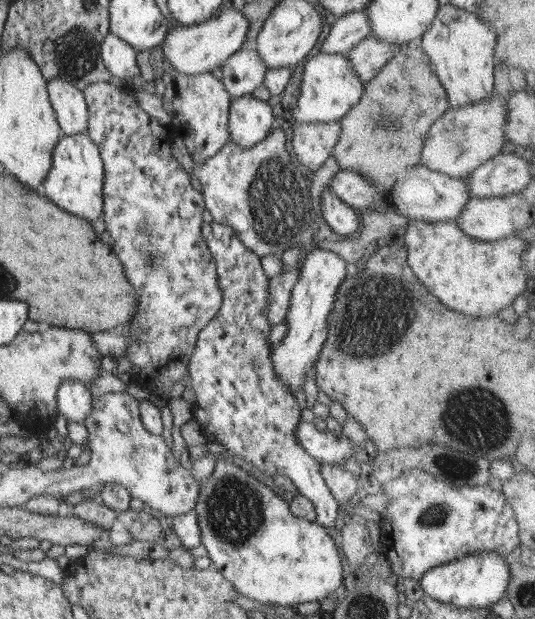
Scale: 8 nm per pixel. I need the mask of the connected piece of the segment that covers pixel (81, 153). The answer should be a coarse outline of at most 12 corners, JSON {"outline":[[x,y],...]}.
{"outline":[[87,134],[54,146],[41,193],[94,222],[103,212],[104,167]]}

